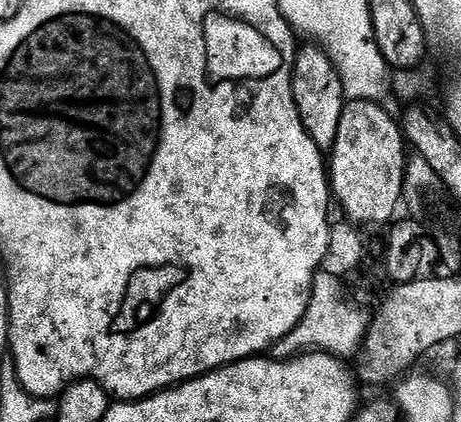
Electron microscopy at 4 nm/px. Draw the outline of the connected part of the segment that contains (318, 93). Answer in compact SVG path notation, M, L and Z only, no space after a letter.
M300 46L295 52L295 72L291 74L293 101L297 105L299 120L305 125L309 137L320 151L327 153L337 141L337 125L341 125L345 96L337 69L322 46L307 46L311 47Z

